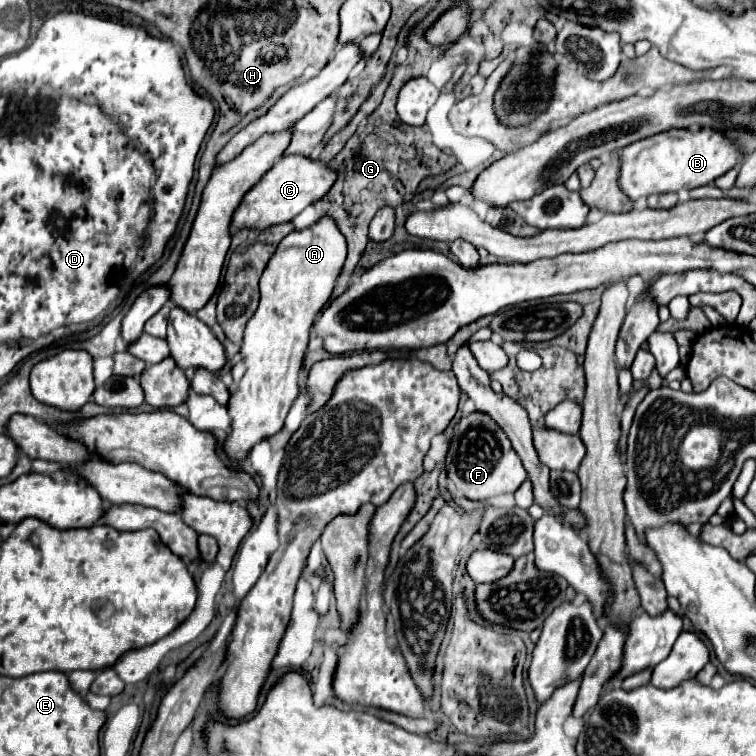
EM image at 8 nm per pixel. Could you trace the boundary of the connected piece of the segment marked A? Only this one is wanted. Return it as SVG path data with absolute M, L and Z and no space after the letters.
M321 218L311 228L295 230L287 238L283 238L277 248L277 254L269 260L269 264L261 276L261 284L259 284L261 286L259 308L253 314L253 318L247 322L247 328L245 328L245 338L243 338L243 346L241 346L243 360L237 362L231 370L233 384L229 386L231 400L229 400L227 408L229 408L229 416L231 416L233 424L231 424L229 438L225 442L225 452L231 460L241 462L259 440L263 440L265 436L273 436L283 428L289 406L299 394L297 376L303 366L305 348L309 344L309 330L315 322L315 316L321 312L321 308L327 304L327 300L333 292L335 280L345 262L345 254L347 254L347 244L343 240L343 234L339 232L339 228L335 228L335 224L331 224L331 220Z

